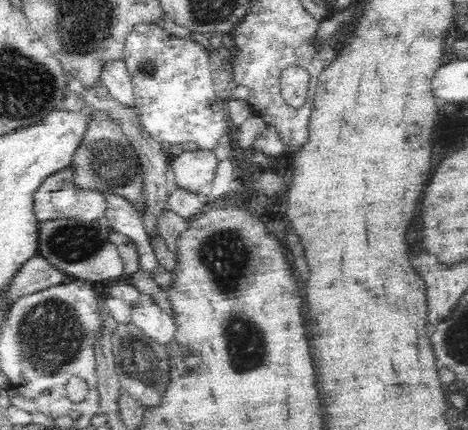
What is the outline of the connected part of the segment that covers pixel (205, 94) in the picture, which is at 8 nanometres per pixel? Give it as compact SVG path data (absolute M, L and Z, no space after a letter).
M139 23L126 36L123 54L133 85L133 106L150 136L159 143L194 141L198 148L214 149L226 135L227 118L226 107L214 90L206 48L192 36L178 37L157 23Z

